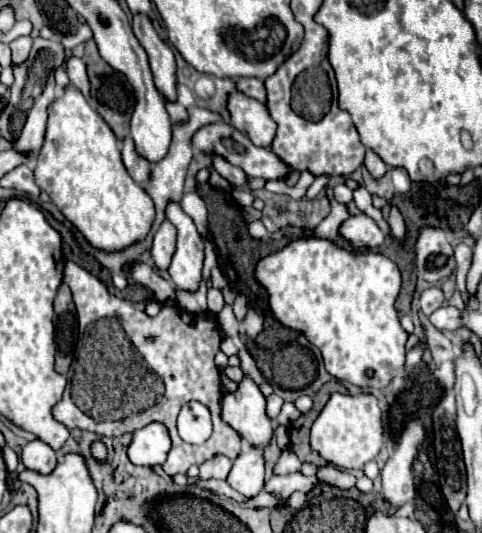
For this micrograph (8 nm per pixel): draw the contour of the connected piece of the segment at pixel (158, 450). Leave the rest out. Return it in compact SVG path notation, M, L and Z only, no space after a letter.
M149 423L143 429L133 433L133 439L127 447L127 457L133 465L155 467L163 465L171 449L171 439L163 423Z

